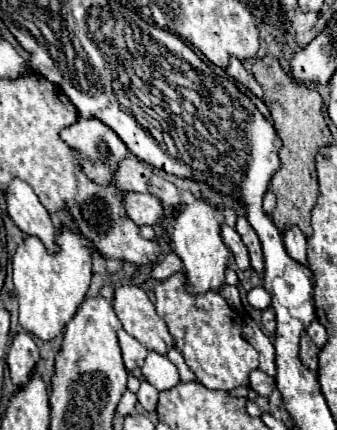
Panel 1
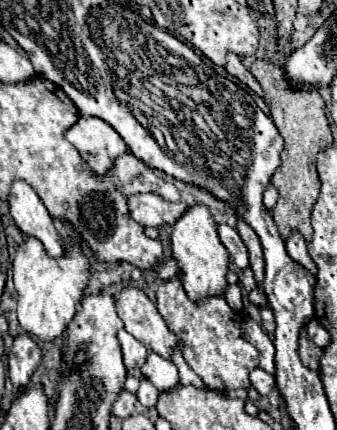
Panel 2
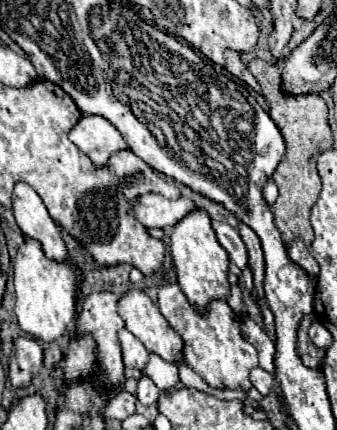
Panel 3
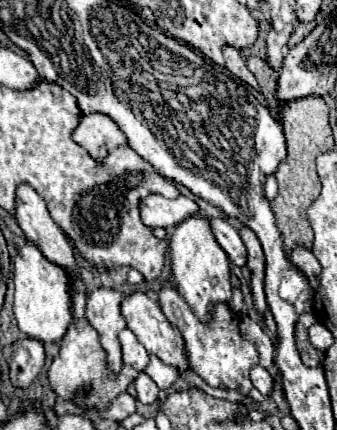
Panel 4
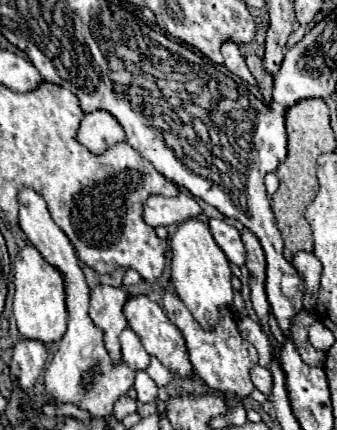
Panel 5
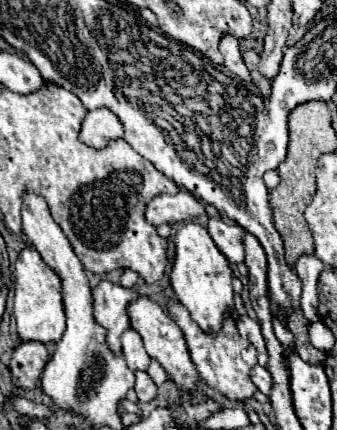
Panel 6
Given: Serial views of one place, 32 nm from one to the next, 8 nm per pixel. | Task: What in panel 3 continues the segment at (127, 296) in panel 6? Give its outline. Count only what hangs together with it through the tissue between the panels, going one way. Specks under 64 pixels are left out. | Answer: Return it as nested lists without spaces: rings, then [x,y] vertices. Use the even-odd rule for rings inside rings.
[[[100,290],[100,292],[92,292],[90,296],[84,298],[84,308],[80,312],[80,316],[74,318],[74,324],[76,320],[80,320],[80,324],[84,324],[84,328],[88,328],[88,332],[92,332],[96,336],[96,344],[100,348],[100,364],[104,364],[104,372],[108,372],[108,376],[112,376],[112,380],[120,380],[120,372],[124,372],[124,364],[122,364],[122,352],[120,352],[120,342],[116,338],[118,330],[124,328],[124,320],[120,318],[116,306],[118,306],[118,300],[120,296],[114,294],[114,292],[106,292],[106,290]]]

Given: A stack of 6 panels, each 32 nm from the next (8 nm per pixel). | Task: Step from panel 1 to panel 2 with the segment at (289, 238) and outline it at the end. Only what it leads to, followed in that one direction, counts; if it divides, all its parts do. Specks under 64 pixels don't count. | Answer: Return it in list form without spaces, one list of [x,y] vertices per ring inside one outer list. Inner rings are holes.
[[[292,232],[292,236],[286,240],[286,250],[288,250],[288,254],[290,254],[290,258],[294,262],[298,262],[312,276],[316,276],[316,264],[312,262],[312,258],[308,254],[308,248],[306,248],[306,242],[304,242],[304,238],[298,232]]]

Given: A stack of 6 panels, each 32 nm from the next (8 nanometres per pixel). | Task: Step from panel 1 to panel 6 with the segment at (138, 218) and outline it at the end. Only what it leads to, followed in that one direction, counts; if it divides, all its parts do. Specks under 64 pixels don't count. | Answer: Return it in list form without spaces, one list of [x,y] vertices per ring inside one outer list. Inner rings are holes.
[[[180,190],[178,194],[160,194],[152,198],[146,208],[146,220],[154,226],[160,224],[176,224],[182,220],[200,218],[206,214],[206,206],[188,190]]]

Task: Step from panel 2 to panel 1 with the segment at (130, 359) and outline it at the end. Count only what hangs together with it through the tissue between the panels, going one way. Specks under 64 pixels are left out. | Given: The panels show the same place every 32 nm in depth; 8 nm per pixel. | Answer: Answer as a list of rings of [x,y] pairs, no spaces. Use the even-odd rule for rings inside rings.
[[[118,330],[118,342],[122,348],[126,370],[134,370],[136,366],[144,364],[148,350],[134,336],[130,336],[126,330]]]

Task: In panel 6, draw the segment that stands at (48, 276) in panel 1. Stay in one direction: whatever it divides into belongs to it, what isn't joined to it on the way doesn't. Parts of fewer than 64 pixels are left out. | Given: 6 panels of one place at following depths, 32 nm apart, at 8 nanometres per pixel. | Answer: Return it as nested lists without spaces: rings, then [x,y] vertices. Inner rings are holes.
[[[24,248],[14,264],[14,318],[18,336],[22,342],[42,342],[56,344],[60,332],[64,332],[64,304],[60,304],[60,280],[56,274],[40,260],[34,248]]]

